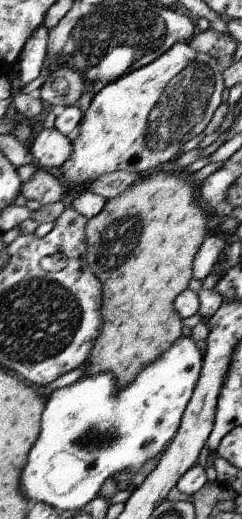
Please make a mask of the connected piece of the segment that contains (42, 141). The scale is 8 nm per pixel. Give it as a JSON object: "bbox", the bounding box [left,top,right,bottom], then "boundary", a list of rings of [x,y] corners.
{"bbox":[29,129,72,168],"boundary":[[[43,129],[29,146],[33,162],[41,168],[61,168],[71,156],[72,142],[57,129]]]}

